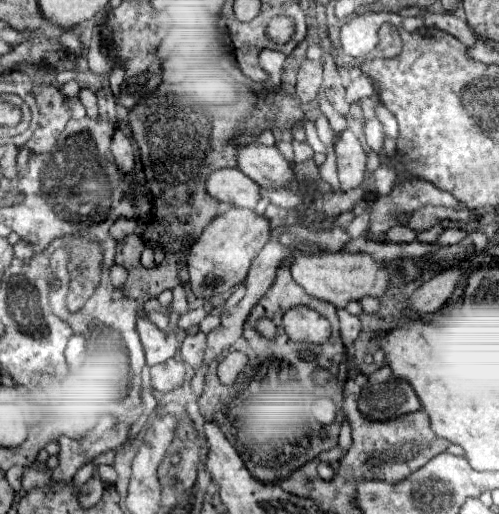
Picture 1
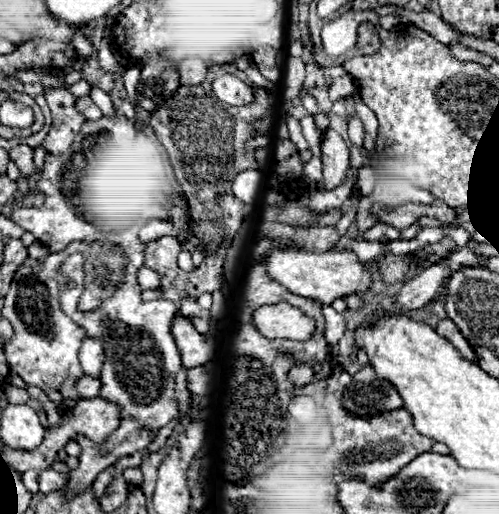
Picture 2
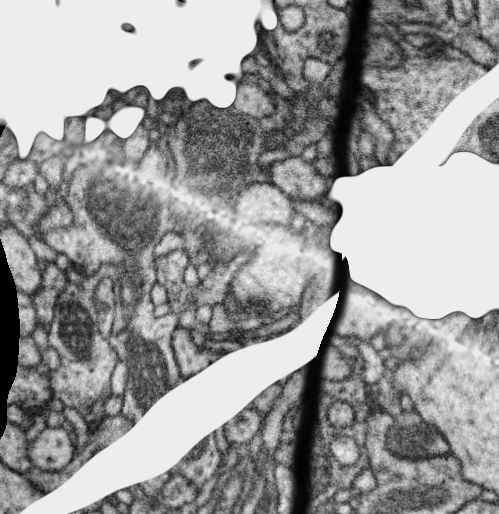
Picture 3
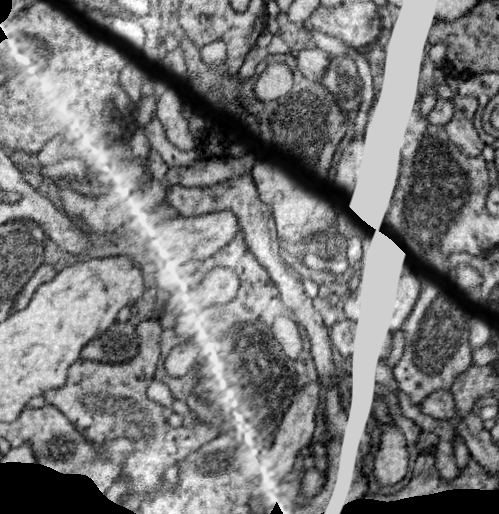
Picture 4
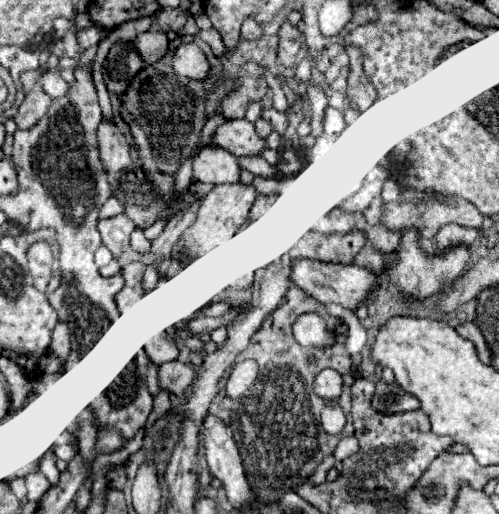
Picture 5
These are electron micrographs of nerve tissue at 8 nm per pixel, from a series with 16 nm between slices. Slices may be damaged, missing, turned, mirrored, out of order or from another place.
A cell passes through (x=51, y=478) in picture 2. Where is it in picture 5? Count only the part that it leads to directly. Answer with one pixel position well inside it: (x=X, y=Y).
(x=37, y=485)

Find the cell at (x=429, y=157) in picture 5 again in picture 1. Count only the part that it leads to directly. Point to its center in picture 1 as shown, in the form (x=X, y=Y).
(x=460, y=121)

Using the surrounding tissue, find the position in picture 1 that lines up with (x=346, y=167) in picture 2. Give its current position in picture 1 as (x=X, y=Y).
(x=362, y=169)

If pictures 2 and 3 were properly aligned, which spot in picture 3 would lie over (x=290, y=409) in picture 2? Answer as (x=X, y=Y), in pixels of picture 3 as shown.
(x=332, y=449)

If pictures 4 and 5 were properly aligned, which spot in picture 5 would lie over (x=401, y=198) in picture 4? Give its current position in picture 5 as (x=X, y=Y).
(x=98, y=172)

